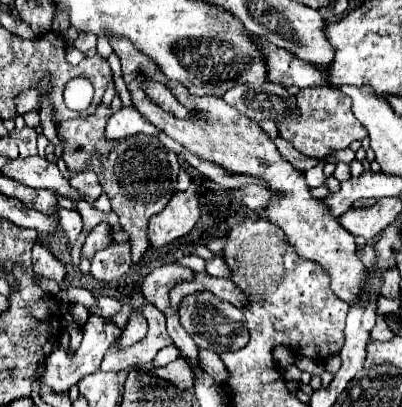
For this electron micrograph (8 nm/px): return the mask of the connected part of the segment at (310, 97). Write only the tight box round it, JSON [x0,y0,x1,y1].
[278,86,368,158]

